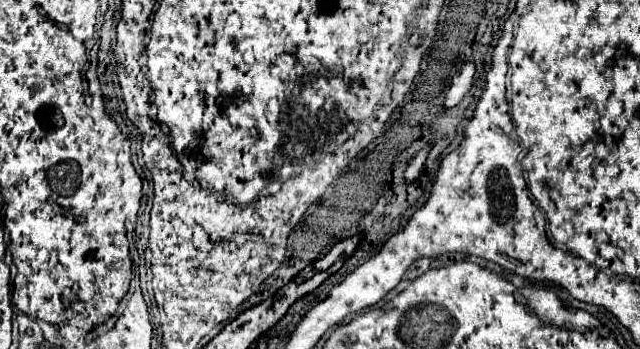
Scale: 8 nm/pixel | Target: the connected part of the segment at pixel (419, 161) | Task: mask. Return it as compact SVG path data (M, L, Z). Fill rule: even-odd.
M425 148L423 152L419 152L419 154L415 156L415 160L411 160L411 164L407 166L407 170L405 170L407 182L413 182L413 180L419 176L421 166L423 166L423 162L425 162L425 158L427 158L427 152L429 152L429 148Z

